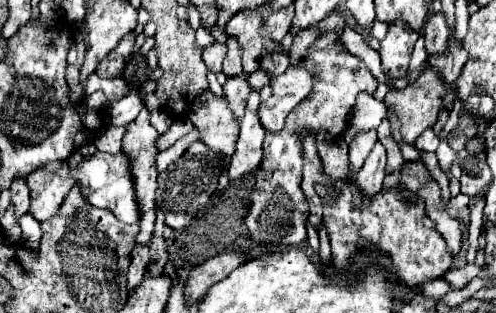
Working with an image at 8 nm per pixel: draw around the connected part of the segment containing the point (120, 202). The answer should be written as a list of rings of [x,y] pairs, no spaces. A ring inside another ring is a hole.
[[[124,150],[118,154],[106,154],[106,152],[96,152],[88,158],[82,160],[78,168],[74,168],[74,180],[82,184],[84,196],[92,206],[106,208],[110,210],[120,222],[126,224],[138,224],[142,214],[140,206],[136,200],[136,188],[134,188],[134,178],[132,178],[132,162]]]

